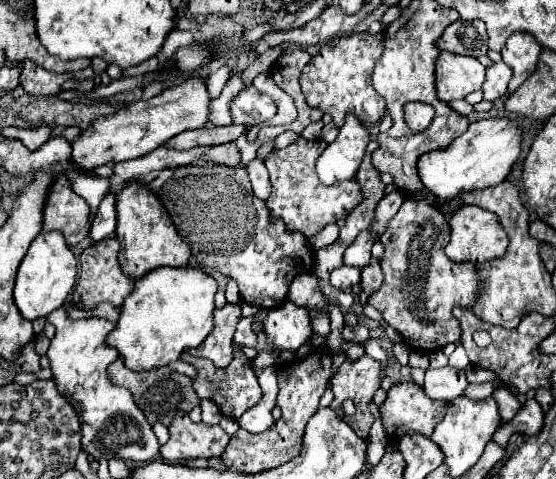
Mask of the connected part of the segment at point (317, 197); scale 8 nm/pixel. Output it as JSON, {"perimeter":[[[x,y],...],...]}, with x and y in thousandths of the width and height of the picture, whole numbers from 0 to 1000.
{"perimeter":[[[538,286],[531,299],[487,315],[477,332],[477,349],[484,353],[487,365],[487,411],[477,420],[487,457],[505,457],[513,466],[513,478],[520,482],[541,482],[552,499],[570,491],[585,470],[603,466],[613,453],[624,453],[638,428],[653,420],[649,390],[642,374],[613,378],[606,386],[577,386],[570,361],[567,361],[567,340],[570,328],[585,315],[588,299],[585,294],[552,294]]]}

